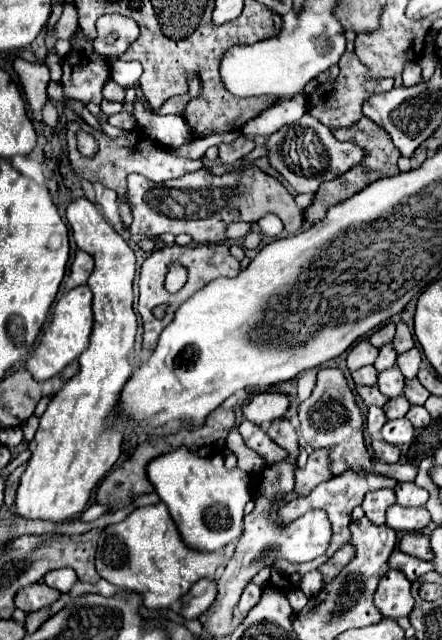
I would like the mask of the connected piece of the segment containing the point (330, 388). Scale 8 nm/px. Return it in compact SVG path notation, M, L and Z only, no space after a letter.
M321 368L317 372L317 384L311 396L299 404L299 420L301 420L301 438L313 448L325 448L329 452L331 474L339 476L347 470L365 470L373 474L383 474L395 478L399 482L413 482L417 476L417 466L399 464L399 466L383 466L375 458L369 456L363 442L363 416L359 406L355 404L353 392L347 386L347 380L339 368Z

